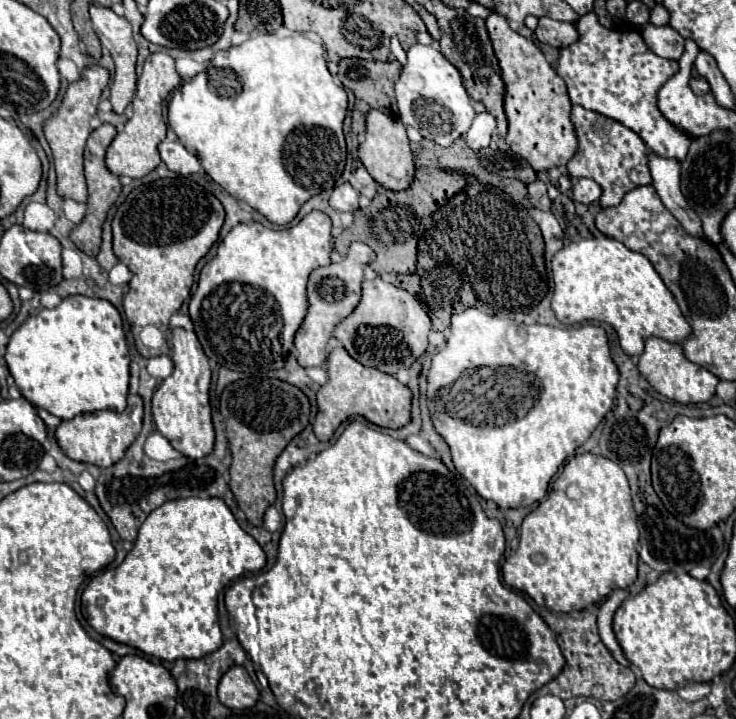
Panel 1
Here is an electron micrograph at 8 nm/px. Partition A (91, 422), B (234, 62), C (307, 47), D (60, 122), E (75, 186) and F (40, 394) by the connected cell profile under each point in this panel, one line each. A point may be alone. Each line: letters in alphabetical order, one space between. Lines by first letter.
A
B C
D E
F

